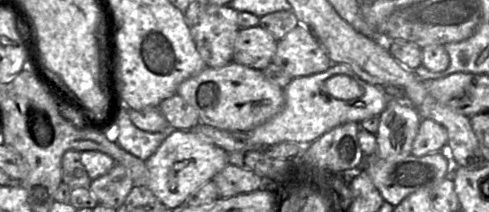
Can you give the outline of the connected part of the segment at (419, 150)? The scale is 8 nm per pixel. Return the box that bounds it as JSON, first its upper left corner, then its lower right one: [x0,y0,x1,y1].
[411,119,448,157]

